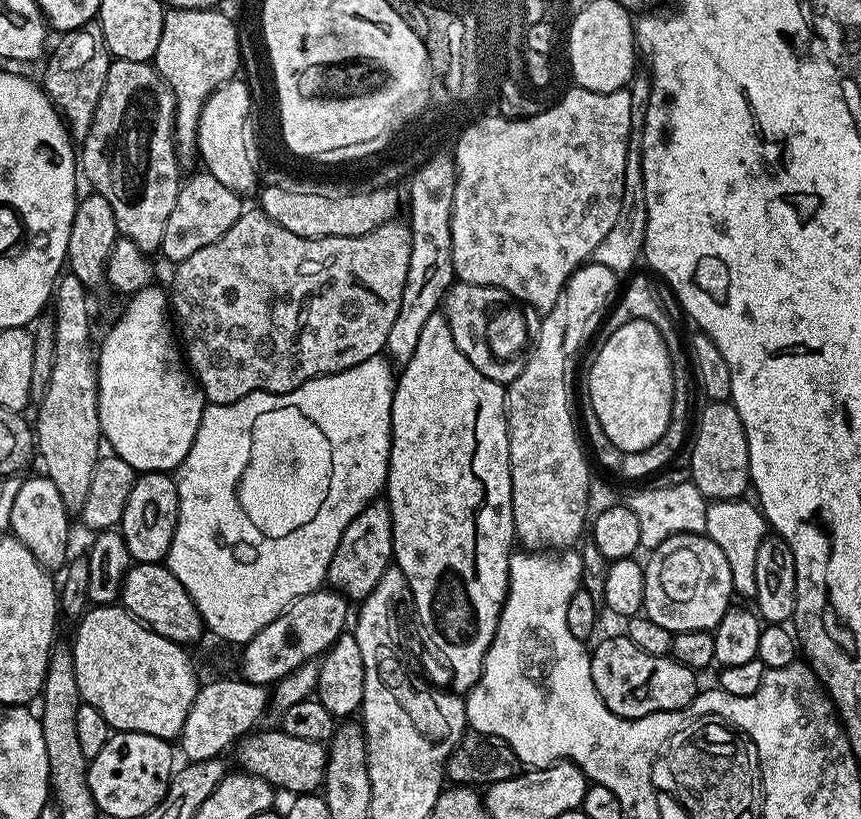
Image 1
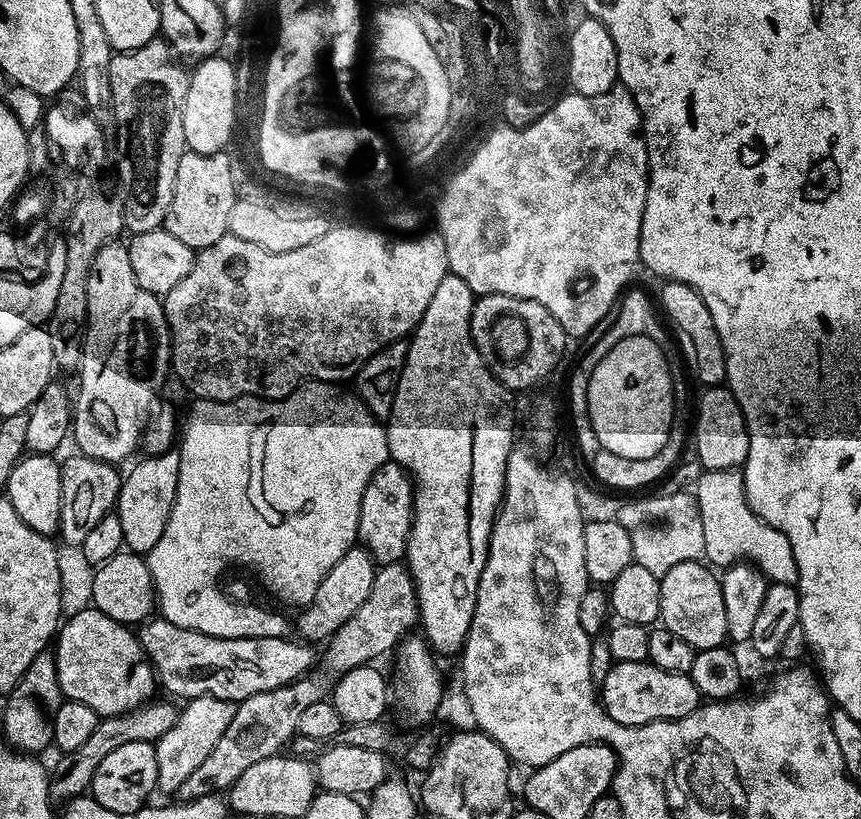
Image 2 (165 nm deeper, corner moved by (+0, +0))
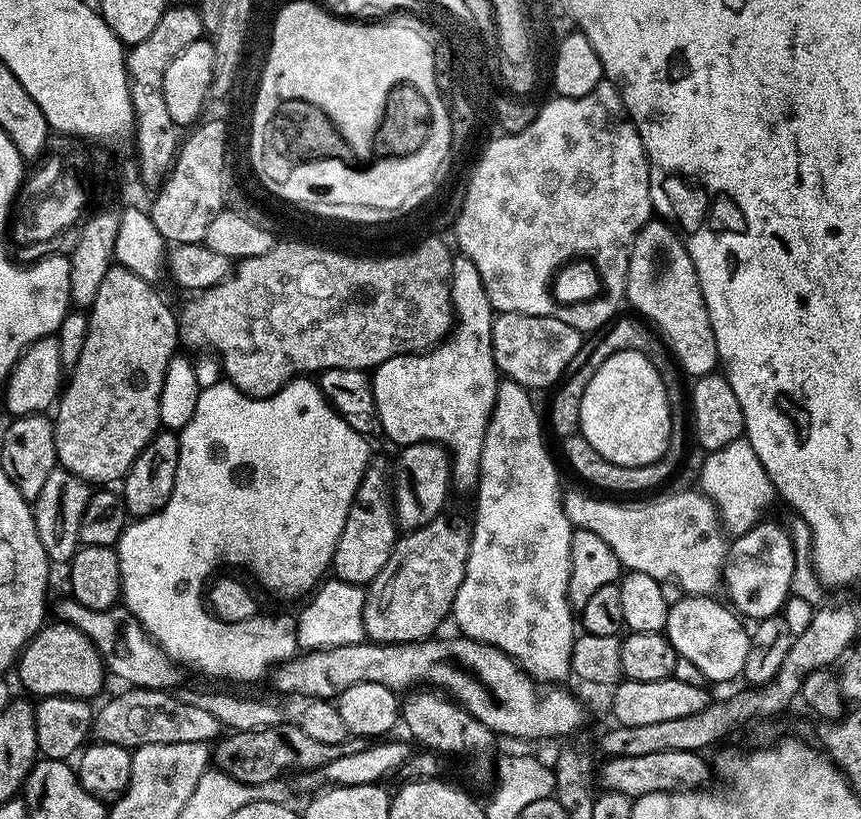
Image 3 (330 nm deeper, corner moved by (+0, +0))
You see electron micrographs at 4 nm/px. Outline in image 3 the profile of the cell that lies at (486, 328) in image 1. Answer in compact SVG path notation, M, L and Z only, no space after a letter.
M502 312L492 322L492 349L497 369L507 379L529 390L555 385L569 371L568 363L579 354L580 340L582 333L574 326L566 326L566 322L549 316Z

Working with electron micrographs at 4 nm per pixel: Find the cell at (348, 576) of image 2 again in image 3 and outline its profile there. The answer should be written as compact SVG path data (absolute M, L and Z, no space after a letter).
M375 457L369 463L355 492L355 500L347 515L346 526L342 526L342 538L338 538L338 546L334 550L331 571L335 579L361 586L371 584L374 578L378 578L378 570L386 566L386 558L390 558L397 539L398 525L392 510L388 464L386 460L384 462Z

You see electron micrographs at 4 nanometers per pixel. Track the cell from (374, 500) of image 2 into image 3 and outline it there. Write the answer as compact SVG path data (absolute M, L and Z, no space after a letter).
M418 442L399 449L396 461L390 464L392 510L401 529L421 528L444 512L448 491L453 491L452 455L443 444Z

